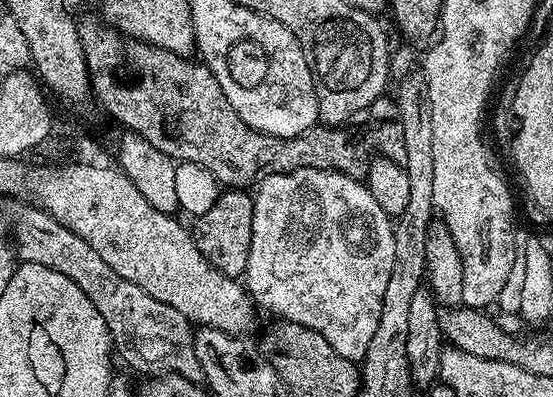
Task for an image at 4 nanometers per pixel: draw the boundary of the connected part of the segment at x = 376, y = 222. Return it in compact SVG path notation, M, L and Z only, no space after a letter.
M299 168L295 172L267 176L263 181L256 183L253 194L253 215L251 216L251 256L247 256L243 285L249 291L249 297L262 311L270 310L278 319L303 324L307 328L319 332L319 336L323 336L323 340L327 340L327 344L331 344L331 348L335 348L335 352L339 352L339 356L360 363L368 346L371 345L375 330L379 328L379 316L383 312L383 292L387 289L387 280L391 277L391 268L394 264L395 236L391 215L383 212L383 208L379 208L379 200L375 200L375 196L371 196L368 185L362 179L353 178L351 175L337 170Z

